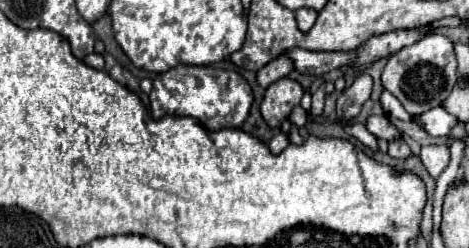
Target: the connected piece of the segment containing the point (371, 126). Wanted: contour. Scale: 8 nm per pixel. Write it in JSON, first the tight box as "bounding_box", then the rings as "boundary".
{"bounding_box":[365,115,399,141],"boundary":[[[371,115],[371,117],[367,117],[365,127],[367,127],[369,133],[373,133],[375,137],[385,139],[385,141],[391,141],[391,139],[399,137],[399,129],[389,121],[387,115]]]}

